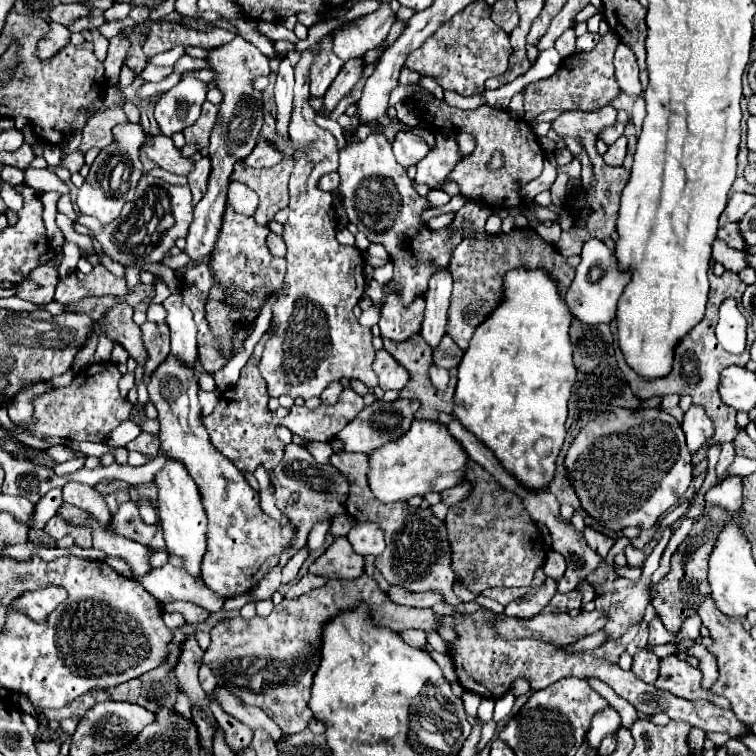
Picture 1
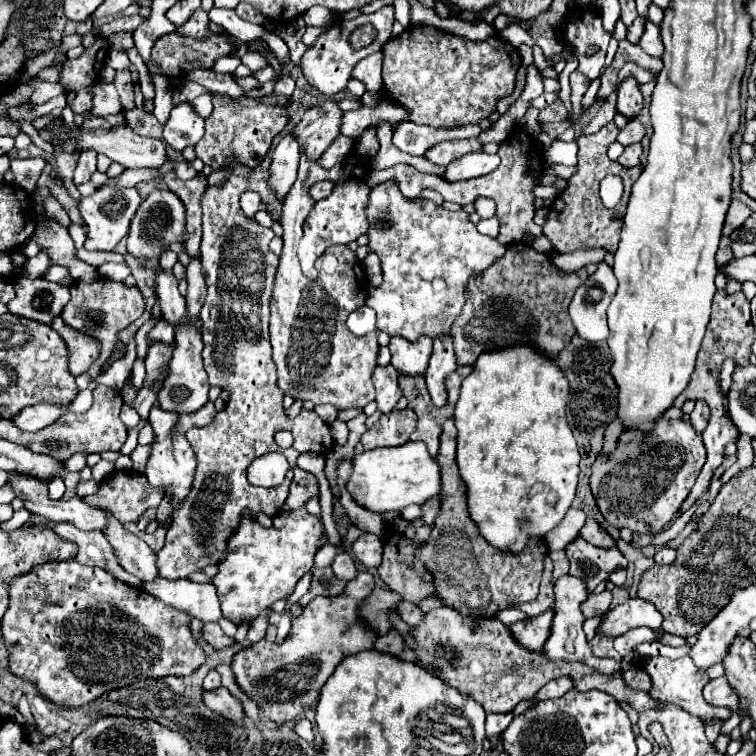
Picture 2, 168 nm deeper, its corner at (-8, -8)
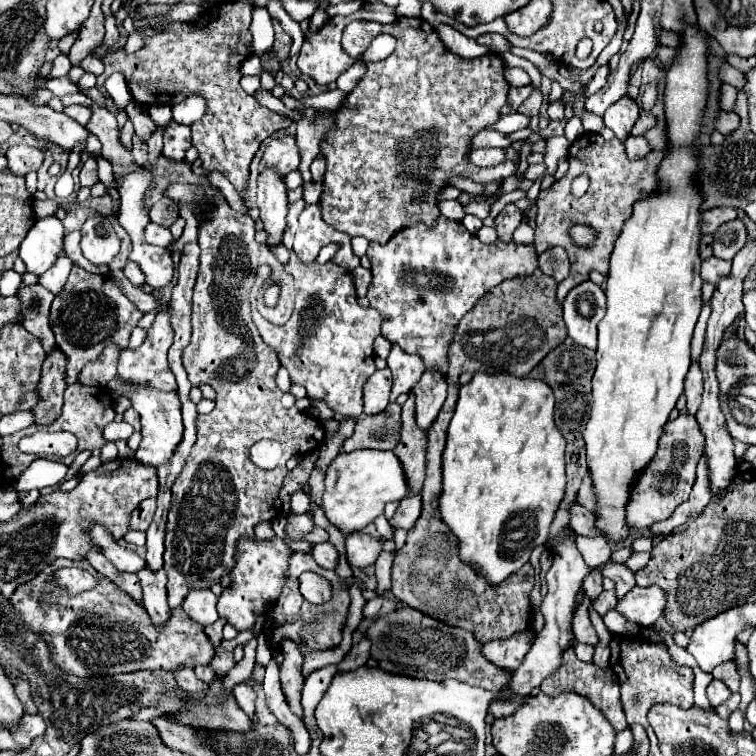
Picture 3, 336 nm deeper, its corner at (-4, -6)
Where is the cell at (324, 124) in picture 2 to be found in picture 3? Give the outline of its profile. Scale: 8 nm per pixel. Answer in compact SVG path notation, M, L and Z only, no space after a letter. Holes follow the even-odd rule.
M282 134L280 138L272 138L266 146L266 152L260 162L260 170L264 166L276 166L280 174L288 174L300 166L300 150L296 146L294 134Z

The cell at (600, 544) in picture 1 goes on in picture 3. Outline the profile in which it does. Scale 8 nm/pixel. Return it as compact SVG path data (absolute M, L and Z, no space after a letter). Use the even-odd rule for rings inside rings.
M578 502L570 506L570 526L576 534L582 536L602 536L602 532L596 528L596 516Z

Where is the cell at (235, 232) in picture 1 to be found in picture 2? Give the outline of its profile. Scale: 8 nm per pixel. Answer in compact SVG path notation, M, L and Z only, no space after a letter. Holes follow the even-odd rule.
M228 176L220 186L208 184L208 192L204 192L200 200L204 230L200 248L202 272L208 286L200 312L204 340L202 364L208 372L210 386L226 390L230 398L226 408L218 412L208 426L186 432L186 438L196 452L198 468L190 494L172 514L166 544L156 554L158 570L168 580L188 578L192 572L202 572L208 564L220 564L226 556L228 536L238 528L244 514L252 518L260 512L270 518L280 514L282 506L276 506L276 502L286 500L292 474L288 474L284 484L276 488L252 486L246 480L246 468L254 458L270 452L284 452L288 464L294 466L302 452L328 454L334 446L328 424L316 412L303 408L294 418L284 414L282 392L276 384L276 364L268 340L268 306L278 268L278 256L268 248L274 232L244 216L240 210L238 198L246 190L246 178ZM284 428L294 432L294 446L290 450L282 450L274 442L274 434Z

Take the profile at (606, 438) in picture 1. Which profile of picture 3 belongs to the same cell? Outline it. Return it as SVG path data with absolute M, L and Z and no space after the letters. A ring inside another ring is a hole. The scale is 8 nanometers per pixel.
M680 414L676 420L670 420L664 426L664 434L658 444L656 456L632 484L630 498L626 504L626 522L630 528L646 530L654 522L666 520L672 514L672 510L688 498L692 484L696 480L696 464L702 456L702 450L704 434L700 432L700 426L694 416Z

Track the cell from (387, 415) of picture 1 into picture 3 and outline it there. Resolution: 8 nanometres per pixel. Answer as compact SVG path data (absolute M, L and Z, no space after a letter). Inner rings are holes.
M390 404L384 412L362 418L348 442L344 442L344 452L358 448L394 450L400 440L400 412L402 408L398 404Z

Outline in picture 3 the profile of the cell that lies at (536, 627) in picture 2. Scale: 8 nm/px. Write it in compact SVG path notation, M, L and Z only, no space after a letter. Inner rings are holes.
M518 632L512 634L508 640L492 640L484 644L484 656L490 658L490 662L496 662L496 666L500 668L516 670L530 650L534 636L534 632Z

